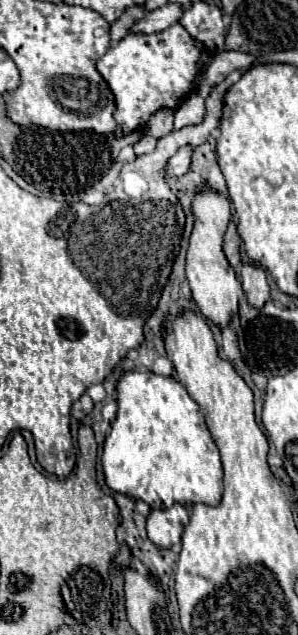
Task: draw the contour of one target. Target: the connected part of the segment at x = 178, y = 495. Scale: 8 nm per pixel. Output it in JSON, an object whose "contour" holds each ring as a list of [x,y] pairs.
{"contour":[[[127,371],[117,383],[117,417],[111,423],[111,433],[103,445],[103,471],[109,489],[143,499],[153,509],[163,509],[173,503],[219,505],[223,495],[223,467],[219,449],[207,429],[199,405],[187,389],[175,379],[153,371]]]}

